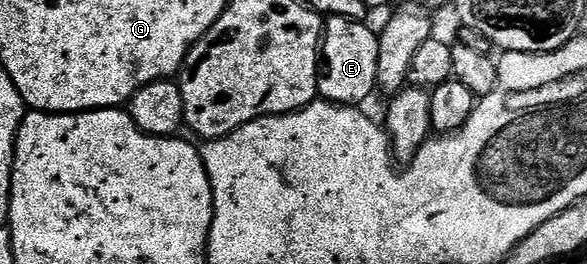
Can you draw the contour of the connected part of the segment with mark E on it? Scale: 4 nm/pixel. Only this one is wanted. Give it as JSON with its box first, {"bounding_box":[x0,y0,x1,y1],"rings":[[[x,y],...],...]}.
{"bounding_box":[316,16,379,106],"rings":[[[329,16],[326,20],[326,27],[322,37],[322,63],[320,74],[316,77],[316,91],[319,99],[327,100],[330,104],[341,106],[360,106],[363,100],[372,96],[372,91],[377,91],[378,85],[378,42],[379,35],[368,29],[369,25],[362,20],[351,20],[350,18],[338,18]]]}

